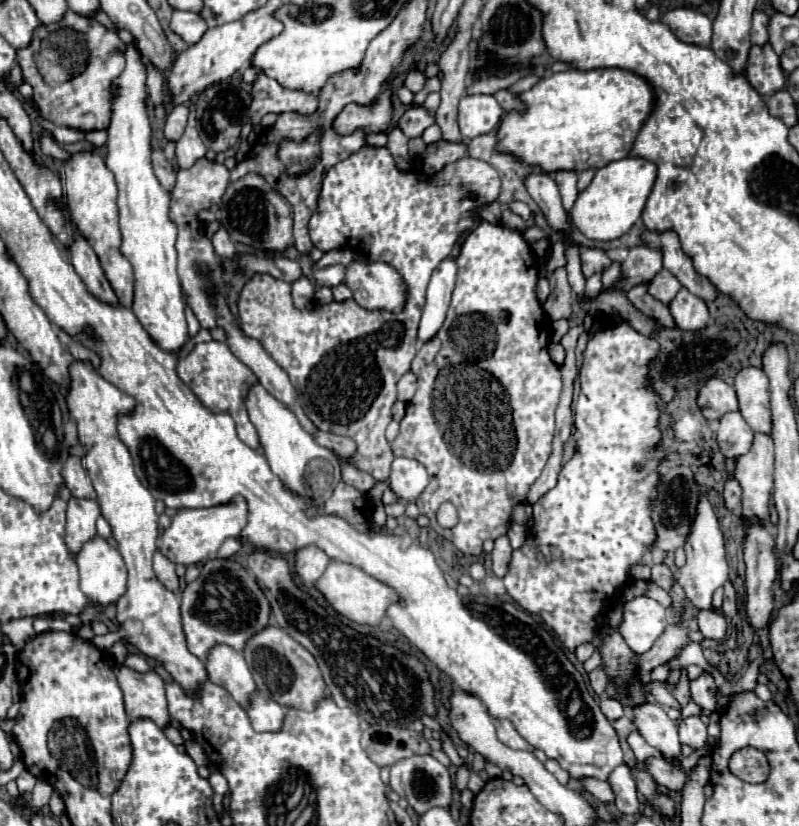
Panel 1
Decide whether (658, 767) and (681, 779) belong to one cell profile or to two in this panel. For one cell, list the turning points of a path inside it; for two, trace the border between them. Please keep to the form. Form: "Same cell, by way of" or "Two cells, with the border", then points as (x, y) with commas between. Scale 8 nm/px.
Same cell, by way of (667, 778)

